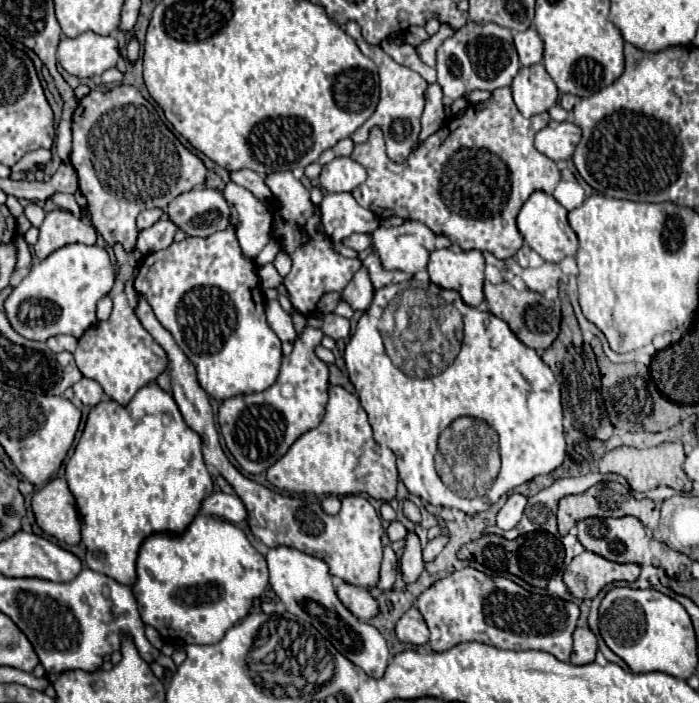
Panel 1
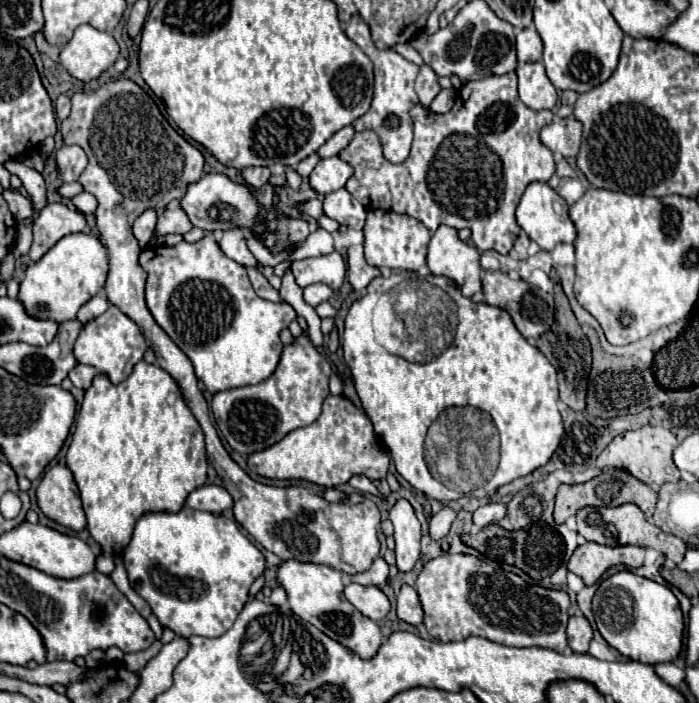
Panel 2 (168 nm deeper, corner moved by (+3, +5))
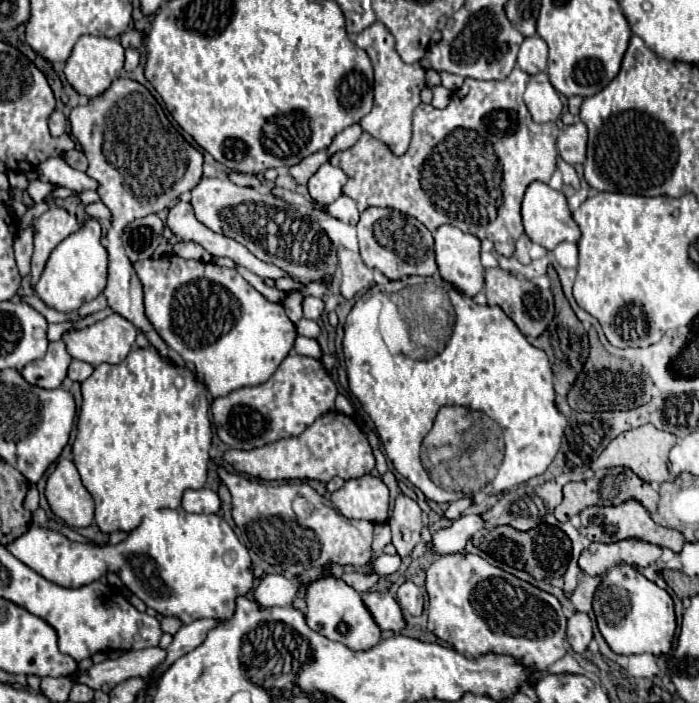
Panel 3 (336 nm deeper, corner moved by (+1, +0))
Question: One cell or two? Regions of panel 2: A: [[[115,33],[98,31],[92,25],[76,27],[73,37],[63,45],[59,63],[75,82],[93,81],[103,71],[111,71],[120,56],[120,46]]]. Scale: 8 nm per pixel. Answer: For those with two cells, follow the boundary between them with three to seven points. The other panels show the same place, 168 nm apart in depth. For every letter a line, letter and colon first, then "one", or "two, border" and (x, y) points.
A: one

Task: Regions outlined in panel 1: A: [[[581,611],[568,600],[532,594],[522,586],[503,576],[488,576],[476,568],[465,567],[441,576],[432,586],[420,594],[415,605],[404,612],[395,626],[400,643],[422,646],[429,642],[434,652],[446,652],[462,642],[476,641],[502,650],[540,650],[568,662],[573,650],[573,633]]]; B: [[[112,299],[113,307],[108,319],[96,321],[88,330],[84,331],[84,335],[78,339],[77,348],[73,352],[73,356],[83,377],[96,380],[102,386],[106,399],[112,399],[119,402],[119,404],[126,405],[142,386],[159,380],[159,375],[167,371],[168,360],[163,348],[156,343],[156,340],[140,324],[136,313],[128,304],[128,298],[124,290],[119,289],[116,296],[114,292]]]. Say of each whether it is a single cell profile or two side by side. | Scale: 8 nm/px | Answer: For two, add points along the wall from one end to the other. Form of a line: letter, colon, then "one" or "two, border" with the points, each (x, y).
A: two, border (415, 605), (427, 625), (429, 641)
B: one

